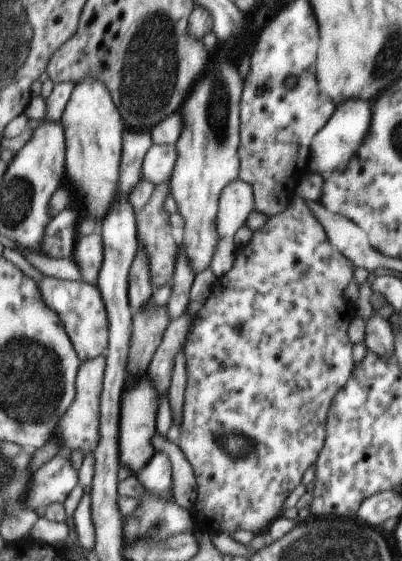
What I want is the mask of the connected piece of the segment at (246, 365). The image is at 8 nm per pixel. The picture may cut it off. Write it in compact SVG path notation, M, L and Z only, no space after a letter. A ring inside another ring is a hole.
M294 196L279 215L265 219L261 229L253 231L249 241L236 248L231 269L213 282L207 299L203 301L201 309L193 317L183 349L186 382L183 392L178 448L189 462L197 485L195 503L189 511L192 515L194 530L213 533L213 535L225 531L231 533L238 529L253 534L265 532L265 529L274 520L273 517L277 518L279 509L283 509L281 505L283 499L286 499L287 495L299 485L303 471L309 465L313 465L317 457L321 455L321 447L323 447L325 439L325 416L327 409L329 409L329 403L331 403L333 395L345 385L353 368L351 343L349 343L345 331L347 331L349 319L355 317L355 309L343 297L343 289L349 285L351 279L353 279L351 261L347 261L341 253L331 249L327 243L327 237L323 233L323 228L307 207L307 203L303 201L302 197ZM241 433L247 433L249 437L255 437L255 439L252 442L242 437Z

